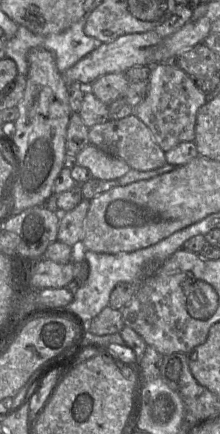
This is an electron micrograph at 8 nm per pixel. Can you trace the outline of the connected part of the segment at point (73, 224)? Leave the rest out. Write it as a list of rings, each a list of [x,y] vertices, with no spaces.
[[[83,199],[74,209],[60,213],[58,240],[74,249],[82,245],[84,221],[89,209],[89,200]]]

